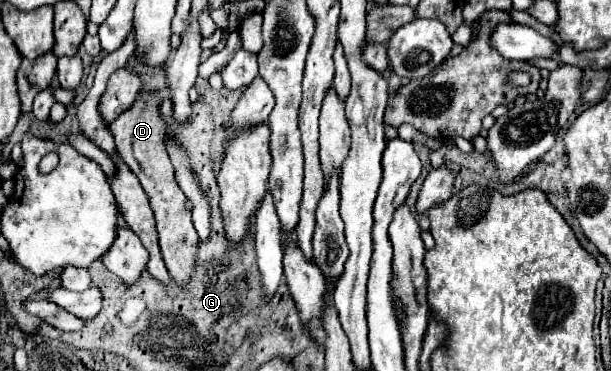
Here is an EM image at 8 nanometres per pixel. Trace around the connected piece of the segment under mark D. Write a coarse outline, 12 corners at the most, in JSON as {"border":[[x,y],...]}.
{"border":[[157,91],[111,125],[143,185],[173,283],[197,271],[199,237],[165,149]]}

